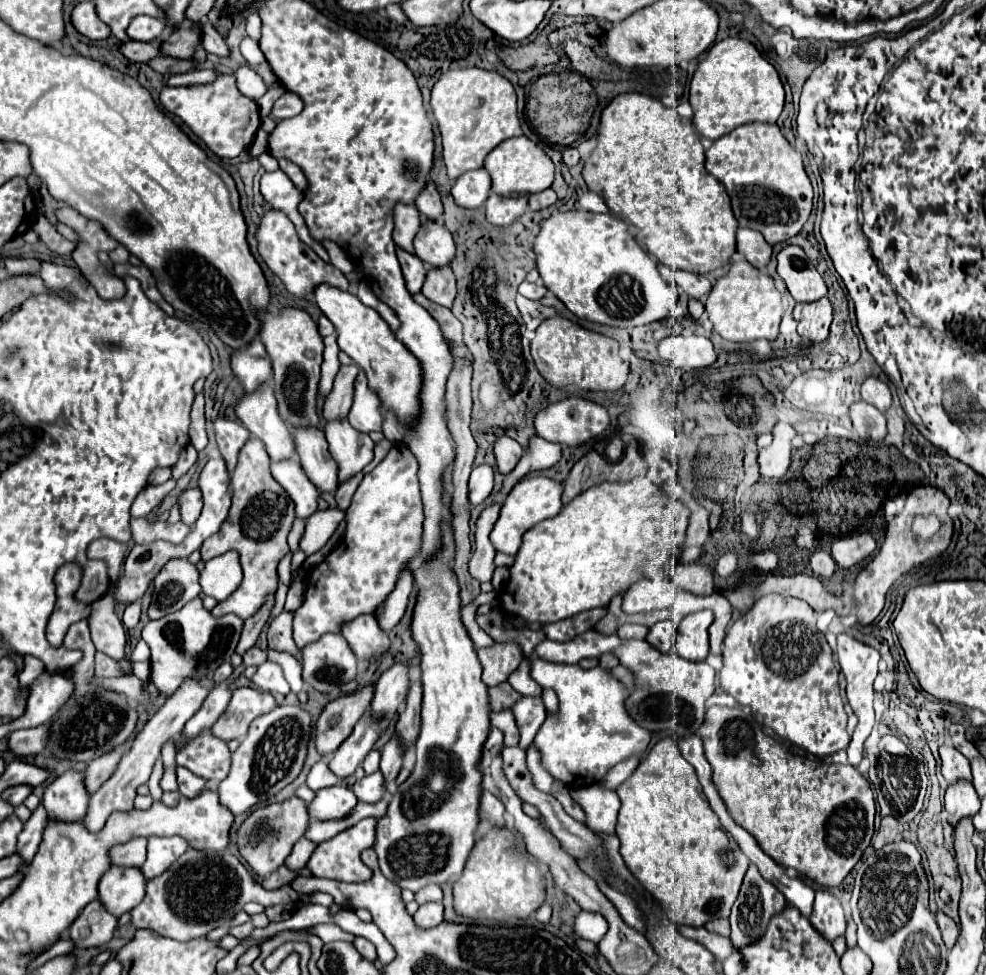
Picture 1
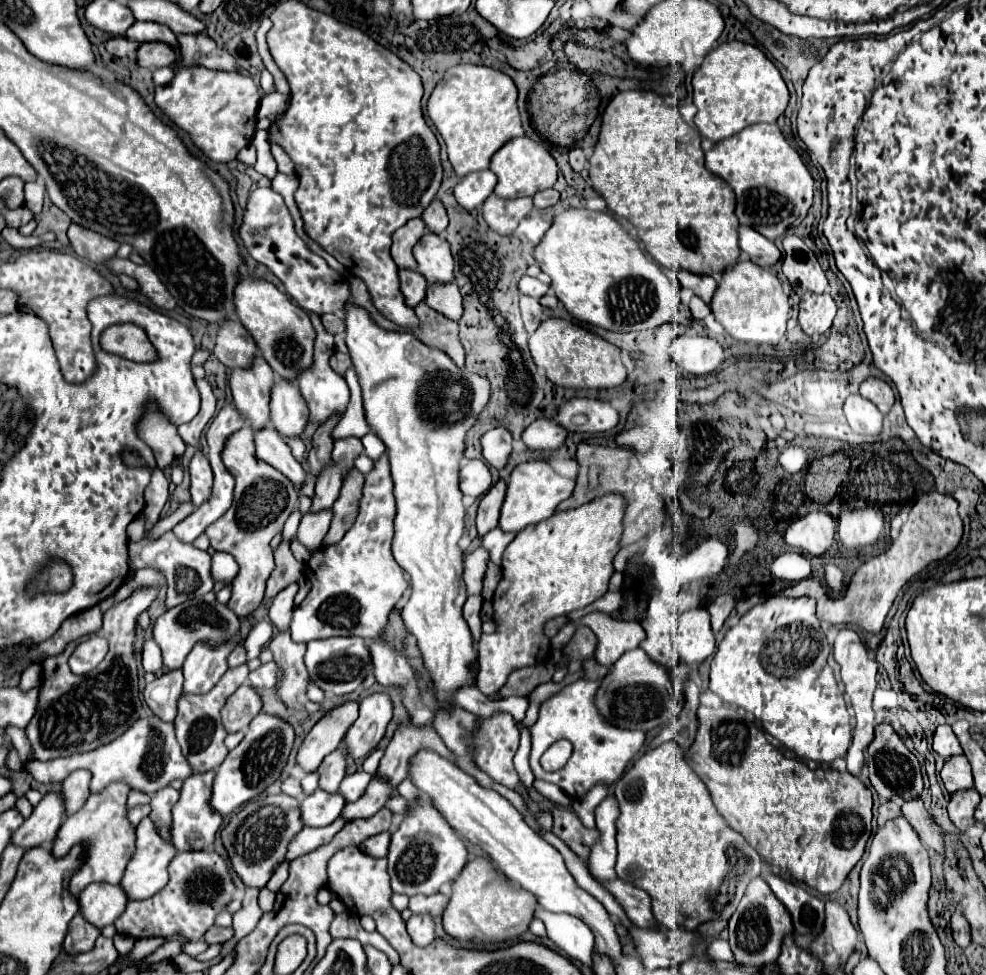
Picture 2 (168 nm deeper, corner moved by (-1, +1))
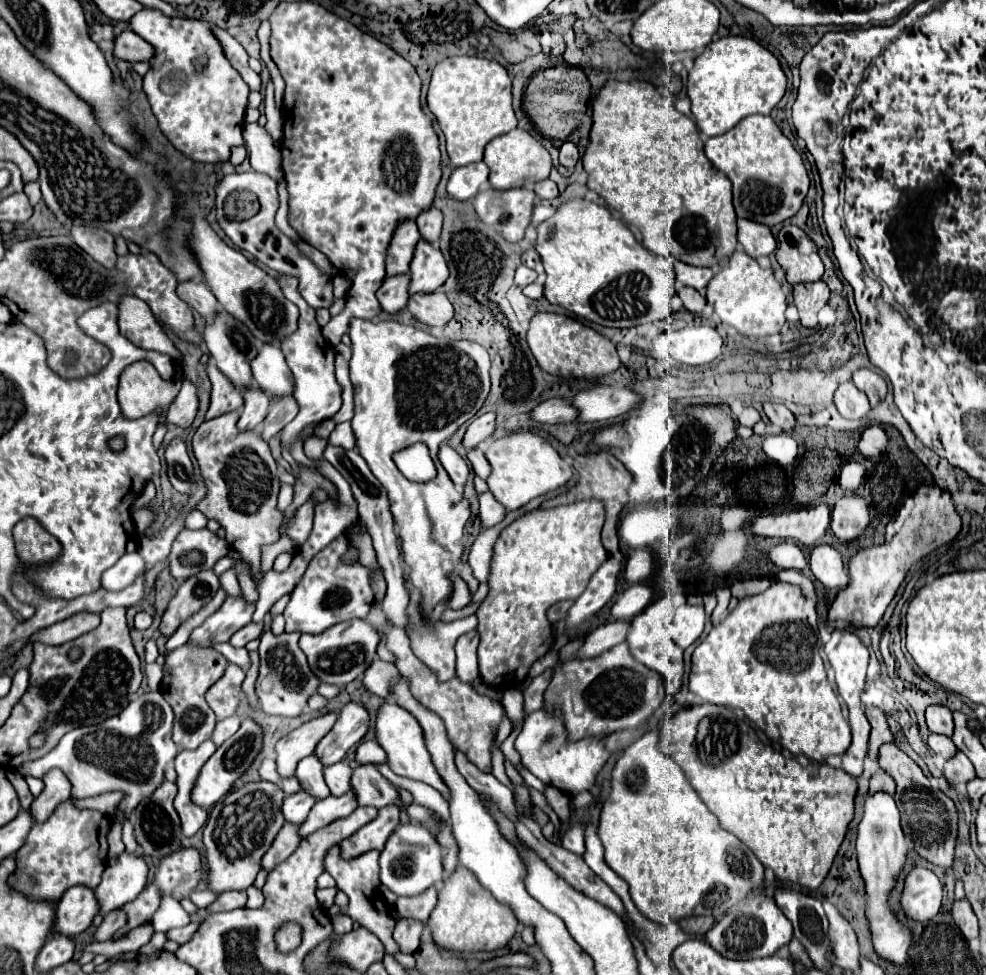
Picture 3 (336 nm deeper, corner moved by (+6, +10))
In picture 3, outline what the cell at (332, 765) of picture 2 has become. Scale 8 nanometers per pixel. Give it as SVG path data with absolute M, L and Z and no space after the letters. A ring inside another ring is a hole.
M316 755L304 757L298 763L298 769L296 769L296 777L302 783L302 789L312 793L318 799L324 799L324 797L330 795L330 789L328 789L326 781L324 781L324 771L322 769L324 769L324 765Z

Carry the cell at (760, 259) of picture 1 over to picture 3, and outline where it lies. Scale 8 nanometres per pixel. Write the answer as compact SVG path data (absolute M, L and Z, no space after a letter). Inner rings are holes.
M738 219L738 241L742 243L744 251L754 259L760 255L770 255L776 249L770 227L756 225L754 221Z

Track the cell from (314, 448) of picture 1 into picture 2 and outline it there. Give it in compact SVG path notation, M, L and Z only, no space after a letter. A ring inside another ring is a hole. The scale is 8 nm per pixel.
M277 378L271 390L271 424L279 434L299 436L307 426L309 410L303 394L293 382Z

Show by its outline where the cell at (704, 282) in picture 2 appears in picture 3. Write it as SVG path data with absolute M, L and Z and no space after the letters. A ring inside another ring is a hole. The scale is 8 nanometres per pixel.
M680 261L674 263L674 269L676 269L678 283L682 283L686 287L694 287L698 291L704 291L708 281L714 275L712 269L708 269L708 267L694 267L694 265L686 265L686 263L680 263Z

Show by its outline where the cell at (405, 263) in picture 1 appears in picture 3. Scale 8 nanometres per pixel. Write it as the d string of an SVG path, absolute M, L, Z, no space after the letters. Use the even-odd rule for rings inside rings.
M410 275L386 277L376 293L382 309L388 313L396 313L404 309L408 303L408 285L410 285Z

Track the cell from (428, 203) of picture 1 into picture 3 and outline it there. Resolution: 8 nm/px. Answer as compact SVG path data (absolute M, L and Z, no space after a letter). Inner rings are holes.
M434 205L426 211L422 211L418 217L416 217L416 223L418 223L418 229L420 229L420 235L422 239L430 241L430 243L436 243L438 237L440 237L440 231L442 231L442 213L440 209L436 209Z

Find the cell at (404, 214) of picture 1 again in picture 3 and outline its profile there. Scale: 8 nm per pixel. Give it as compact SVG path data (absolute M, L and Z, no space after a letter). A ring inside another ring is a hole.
M414 219L402 221L388 245L388 257L386 257L386 271L388 275L400 275L408 273L408 265L412 261L412 253L416 243L420 241L420 231Z

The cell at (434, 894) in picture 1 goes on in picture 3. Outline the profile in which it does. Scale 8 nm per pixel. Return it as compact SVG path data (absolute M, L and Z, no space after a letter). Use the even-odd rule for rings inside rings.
M430 887L430 889L426 889L424 893L420 893L416 897L398 897L396 911L402 917L428 921L432 909L436 907L436 901L438 901L438 891L436 891L436 887Z

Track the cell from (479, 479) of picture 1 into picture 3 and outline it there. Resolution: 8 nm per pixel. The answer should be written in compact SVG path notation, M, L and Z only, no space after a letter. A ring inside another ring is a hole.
M448 443L440 445L438 457L440 457L444 469L448 471L450 479L454 481L454 485L456 485L458 489L462 489L464 483L466 483L466 479L468 479L468 475L470 475L470 465L468 465L468 461L466 461L462 455L458 455L458 451L452 449Z

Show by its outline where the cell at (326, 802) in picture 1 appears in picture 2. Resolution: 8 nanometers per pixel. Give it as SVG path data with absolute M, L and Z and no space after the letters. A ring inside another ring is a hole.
M315 790L301 802L301 820L305 826L327 826L339 818L345 806L345 798L341 794L327 794L323 790Z

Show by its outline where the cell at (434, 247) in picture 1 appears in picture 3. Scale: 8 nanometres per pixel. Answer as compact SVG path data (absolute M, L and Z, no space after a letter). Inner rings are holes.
M420 239L410 263L410 293L432 293L448 279L444 255L436 243Z

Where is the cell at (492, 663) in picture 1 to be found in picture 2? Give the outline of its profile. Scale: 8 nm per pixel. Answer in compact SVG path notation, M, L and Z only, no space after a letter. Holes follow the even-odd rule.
M607 494L579 508L555 512L539 524L525 526L505 548L501 562L503 580L493 596L493 620L497 630L483 634L477 646L477 686L485 696L497 692L515 668L549 660L551 640L547 640L543 632L547 620L581 610L607 592L607 582L615 572L613 558L619 552L623 512L623 496Z

